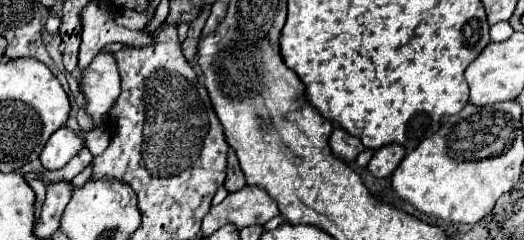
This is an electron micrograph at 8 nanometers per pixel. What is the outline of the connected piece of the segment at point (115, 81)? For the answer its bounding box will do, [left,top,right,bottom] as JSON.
[83,52,119,122]

